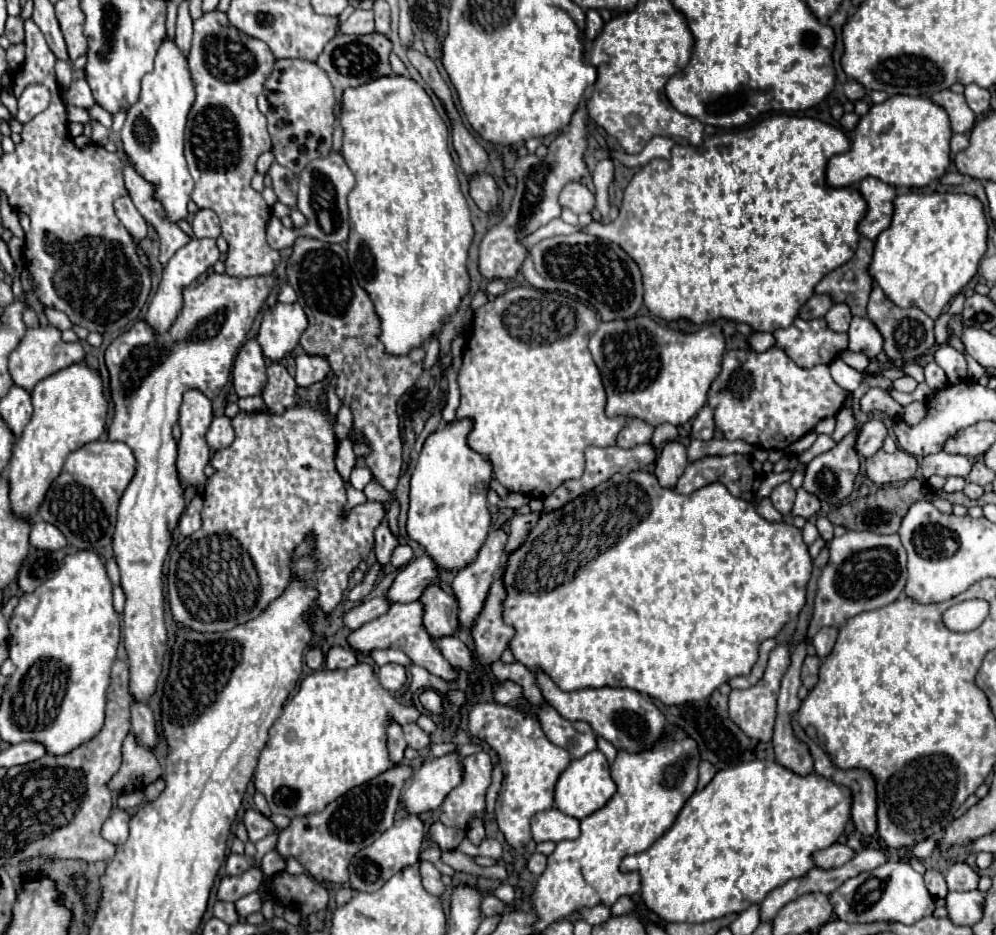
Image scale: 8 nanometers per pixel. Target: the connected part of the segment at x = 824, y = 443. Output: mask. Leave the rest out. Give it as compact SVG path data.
M819 435L817 441L811 445L811 449L807 449L805 453L801 453L801 455L797 455L797 457L801 457L801 461L809 463L813 457L817 457L817 455L821 455L821 453L833 449L833 445L835 445L835 441L833 441L829 435Z

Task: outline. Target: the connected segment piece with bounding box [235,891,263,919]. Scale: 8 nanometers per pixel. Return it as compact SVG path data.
M255 891L255 893L249 893L249 895L245 895L245 897L241 897L237 903L235 903L235 907L237 907L237 913L245 919L249 913L255 913L255 911L259 911L261 909L261 895Z

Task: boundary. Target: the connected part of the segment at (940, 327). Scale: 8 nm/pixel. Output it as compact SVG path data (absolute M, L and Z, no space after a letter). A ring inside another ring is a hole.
M943 313L937 320L935 320L934 333L937 345L941 345L947 341L949 321L949 313Z

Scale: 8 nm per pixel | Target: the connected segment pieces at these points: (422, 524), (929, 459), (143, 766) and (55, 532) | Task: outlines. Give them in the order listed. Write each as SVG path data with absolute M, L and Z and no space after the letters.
M469 419L439 427L425 441L411 475L407 533L413 541L425 547L427 555L441 567L441 571L461 571L473 563L491 527L491 515L487 509L491 463L467 445L469 431Z
M935 453L927 455L921 461L921 473L923 479L929 479L931 475L941 477L967 477L971 471L971 461L963 455L949 455L949 453Z
M129 735L123 745L123 765L111 777L107 787L121 795L143 791L147 785L161 777L161 765L153 751L137 741L137 737Z
M35 521L33 523L33 531L29 537L31 545L37 549L45 549L45 551L59 551L63 547L67 547L67 541L63 537L63 533L45 521Z

